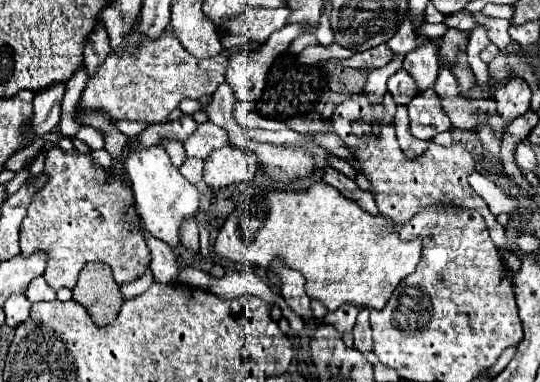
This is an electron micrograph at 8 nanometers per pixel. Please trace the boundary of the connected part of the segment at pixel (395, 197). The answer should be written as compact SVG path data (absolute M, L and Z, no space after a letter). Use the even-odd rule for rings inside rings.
M365 92L353 94L353 96L357 96L357 98L353 98L351 110L349 110L349 100L341 102L335 108L335 112L333 112L329 122L331 122L333 130L335 130L335 134L345 142L347 150L359 162L361 172L371 182L373 198L375 198L377 208L379 208L379 212L383 216L391 218L397 224L403 224L403 222L409 222L409 218L413 218L413 214L421 206L439 204L439 202L455 202L457 206L465 206L465 208L477 210L485 218L495 246L513 252L509 242L507 242L507 234L505 234L503 224L497 222L497 218L491 214L487 202L481 196L477 196L473 192L473 188L469 186L469 182L467 182L469 174L475 172L475 158L461 142L453 142L447 148L447 146L439 146L433 140L429 140L427 142L427 150L421 156L409 160L405 156L405 152L399 148L399 142L397 142L397 136L395 136L395 124L393 122L391 124L383 122L385 106L383 104L371 104L369 96ZM361 118L369 126L373 126L373 120L379 120L379 136L373 134L373 132L369 132L367 136L355 136L351 132L351 126L357 120L361 120Z

